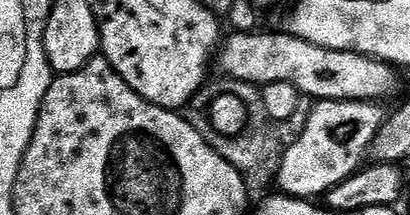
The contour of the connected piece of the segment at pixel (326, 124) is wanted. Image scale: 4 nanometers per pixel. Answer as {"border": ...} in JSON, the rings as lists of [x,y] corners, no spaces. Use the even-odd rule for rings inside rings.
{"border":[[[317,101],[309,113],[307,123],[299,130],[298,141],[284,146],[281,166],[277,172],[276,188],[284,196],[302,199],[321,199],[325,194],[362,168],[367,154],[372,150],[373,140],[385,121],[386,110],[380,109],[377,101]]]}

